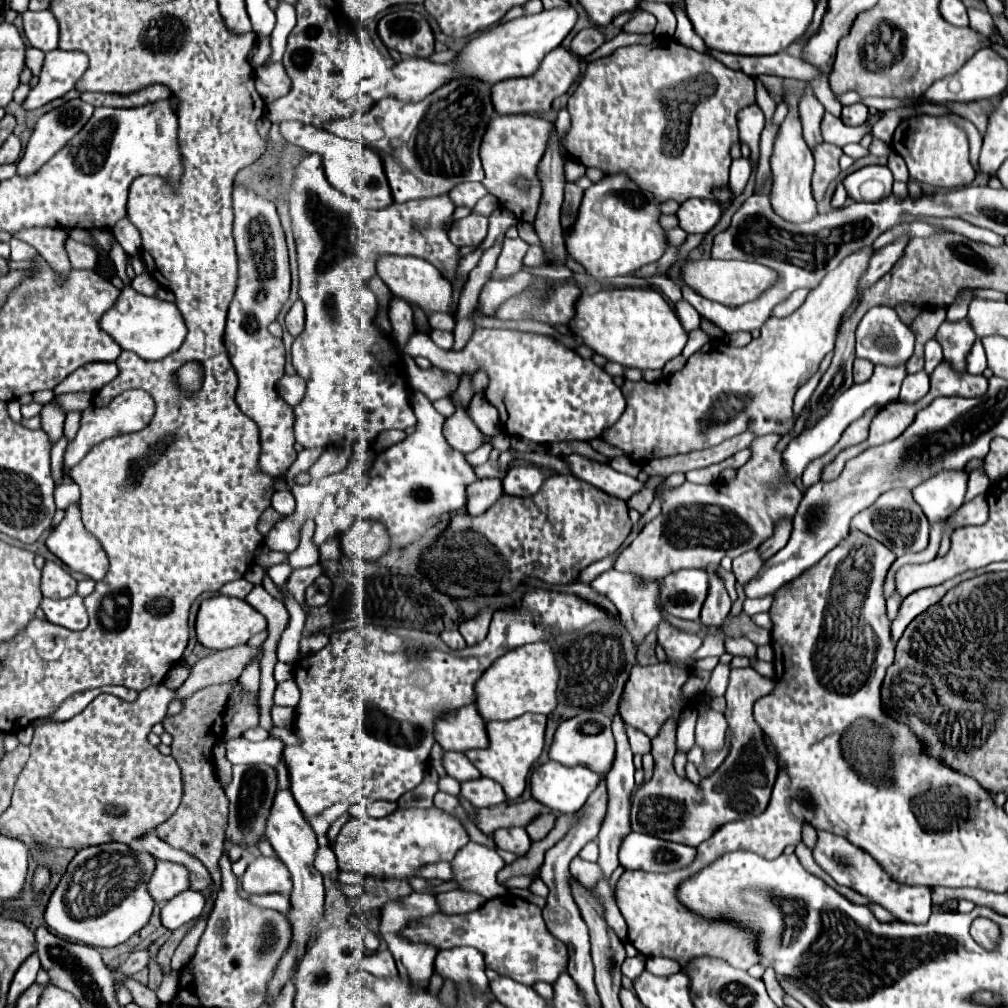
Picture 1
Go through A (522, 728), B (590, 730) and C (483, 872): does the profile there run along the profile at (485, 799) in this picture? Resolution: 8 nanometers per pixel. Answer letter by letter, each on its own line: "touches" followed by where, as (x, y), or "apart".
A: touches (499, 784)
B: apart
C: apart

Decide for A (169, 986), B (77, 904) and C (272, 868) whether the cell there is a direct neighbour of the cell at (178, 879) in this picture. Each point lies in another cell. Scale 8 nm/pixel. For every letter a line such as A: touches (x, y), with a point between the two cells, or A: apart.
A: apart
B: touches (148, 884)
C: apart

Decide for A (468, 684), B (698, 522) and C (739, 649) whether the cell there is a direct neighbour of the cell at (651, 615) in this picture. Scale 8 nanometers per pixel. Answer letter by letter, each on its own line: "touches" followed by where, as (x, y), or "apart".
A: touches (621, 619)
B: touches (638, 574)
C: apart

